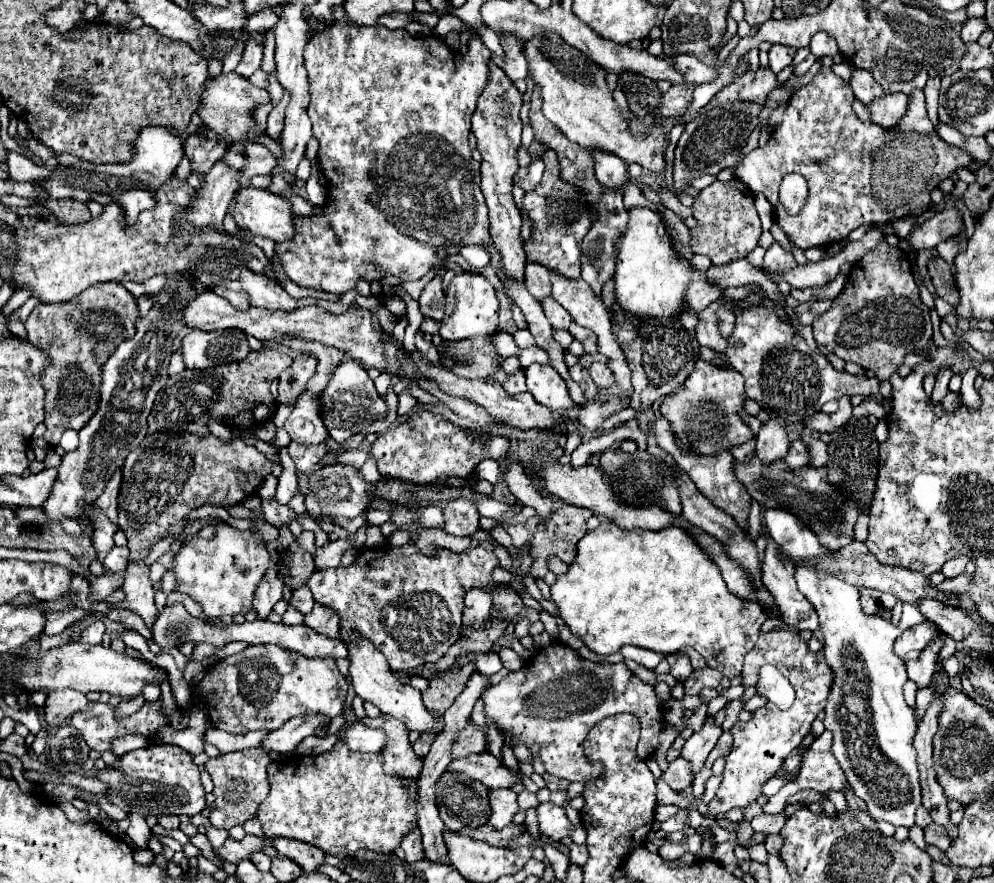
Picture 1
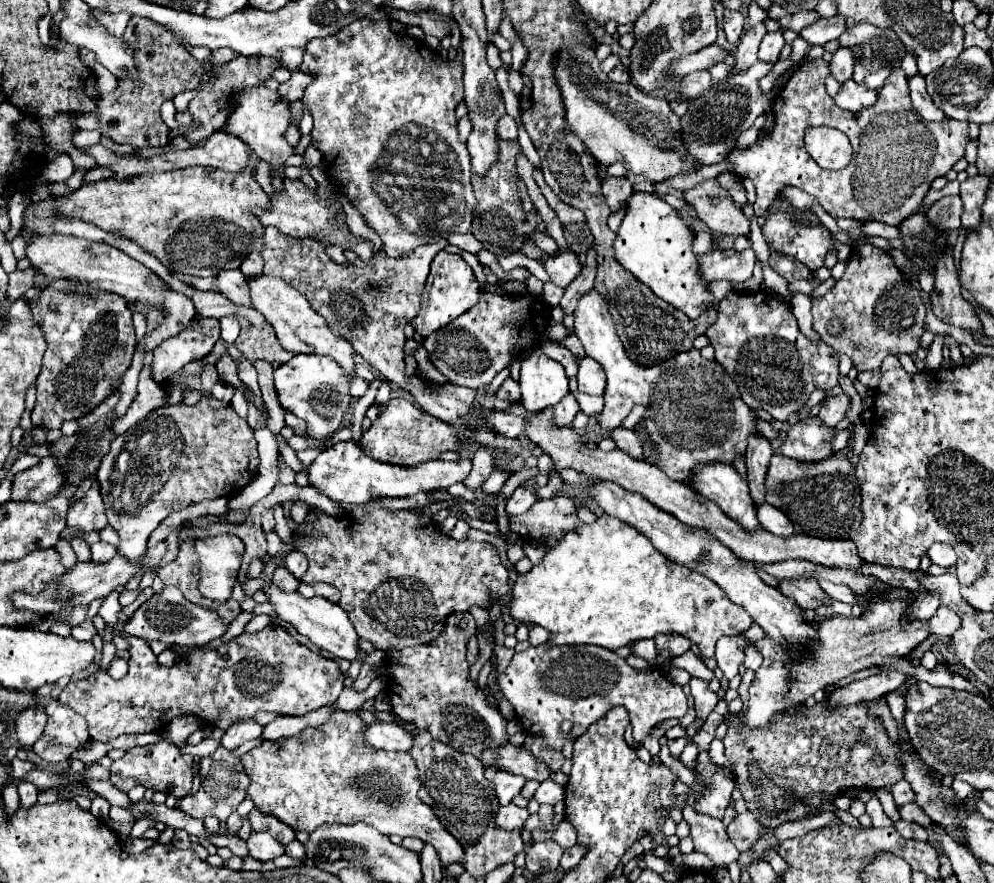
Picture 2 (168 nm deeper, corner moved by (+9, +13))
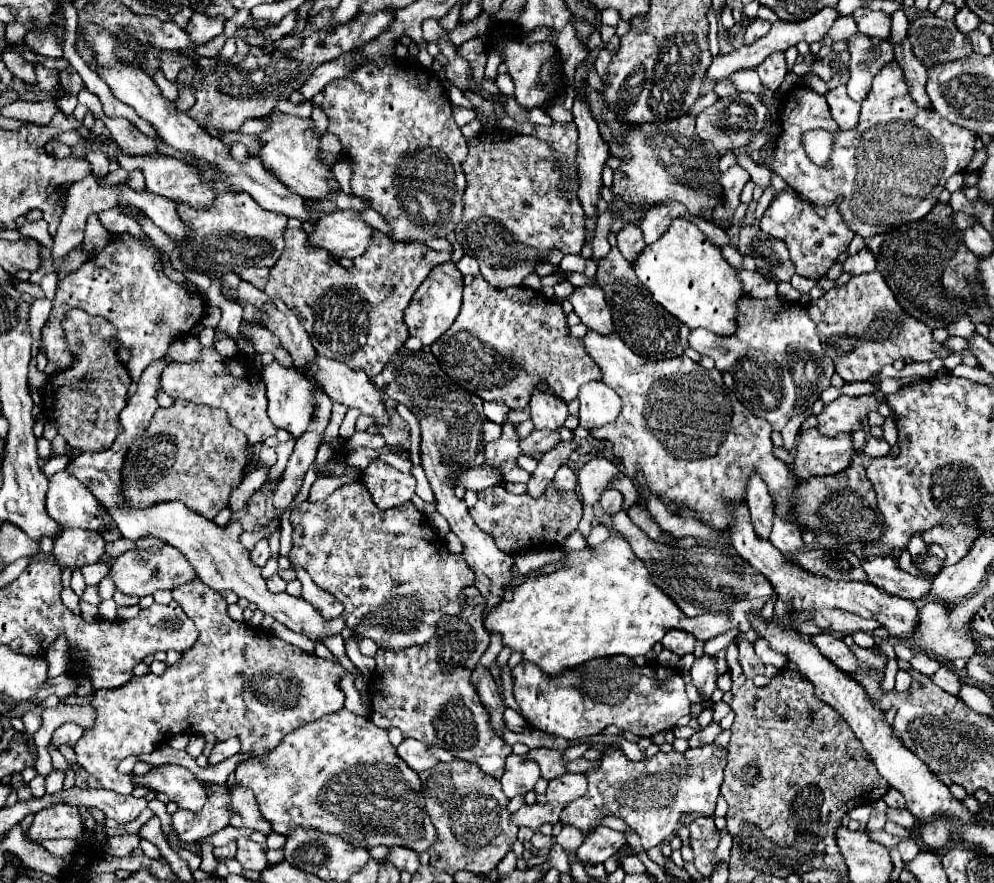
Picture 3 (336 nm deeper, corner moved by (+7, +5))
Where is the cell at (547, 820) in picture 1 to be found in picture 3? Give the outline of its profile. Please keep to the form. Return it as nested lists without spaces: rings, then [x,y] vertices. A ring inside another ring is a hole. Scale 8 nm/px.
[[[565,773],[563,777],[557,777],[549,783],[545,797],[565,807],[573,799],[585,795],[585,791],[587,791],[587,779],[583,773]]]

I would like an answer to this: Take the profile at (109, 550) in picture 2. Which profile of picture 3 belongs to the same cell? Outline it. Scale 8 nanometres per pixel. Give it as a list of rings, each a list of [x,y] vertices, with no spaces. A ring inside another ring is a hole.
[[[105,561],[81,567],[81,573],[83,573],[83,579],[85,579],[87,585],[99,585],[99,581],[107,575],[107,571],[109,571],[109,567],[107,567]]]

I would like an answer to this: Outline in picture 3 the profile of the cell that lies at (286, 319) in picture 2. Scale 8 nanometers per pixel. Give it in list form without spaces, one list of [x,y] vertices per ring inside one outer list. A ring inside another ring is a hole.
[[[317,357],[317,381],[333,403],[357,409],[361,415],[375,419],[375,425],[389,427],[381,391],[369,381],[363,371],[353,371],[345,363]]]

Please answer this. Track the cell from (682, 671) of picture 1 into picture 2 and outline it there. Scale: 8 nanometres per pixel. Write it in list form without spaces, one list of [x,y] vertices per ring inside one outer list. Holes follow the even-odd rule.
[[[657,635],[655,643],[657,643],[657,649],[661,649],[661,651],[667,649],[671,653],[671,657],[679,657],[679,655],[687,653],[691,647],[691,641],[681,635]]]

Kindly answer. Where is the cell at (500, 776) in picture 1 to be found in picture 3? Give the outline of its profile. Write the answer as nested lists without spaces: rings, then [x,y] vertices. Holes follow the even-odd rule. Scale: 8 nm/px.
[[[531,749],[527,753],[529,759],[537,761],[541,767],[541,777],[551,781],[555,777],[561,777],[567,773],[567,761],[565,761],[565,751],[561,749]]]

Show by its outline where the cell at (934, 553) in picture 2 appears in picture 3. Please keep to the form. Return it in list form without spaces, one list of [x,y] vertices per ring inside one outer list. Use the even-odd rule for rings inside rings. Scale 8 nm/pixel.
[[[961,523],[957,527],[951,527],[951,529],[945,529],[945,527],[933,527],[929,531],[925,531],[921,537],[927,545],[931,543],[937,543],[945,549],[947,553],[947,559],[945,559],[945,567],[961,561],[969,547],[973,545],[973,541],[977,539],[977,529],[973,529],[971,525],[967,523]]]

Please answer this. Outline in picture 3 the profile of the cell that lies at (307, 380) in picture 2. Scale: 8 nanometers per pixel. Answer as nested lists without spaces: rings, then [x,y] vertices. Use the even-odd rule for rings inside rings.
[[[273,361],[269,365],[263,365],[261,377],[263,377],[263,383],[267,387],[269,417],[271,417],[273,425],[279,427],[279,429],[289,431],[297,439],[307,429],[307,425],[311,421],[311,413],[313,413],[311,383],[301,373],[297,373],[297,369],[293,369],[293,367],[291,369],[281,367],[277,361]]]

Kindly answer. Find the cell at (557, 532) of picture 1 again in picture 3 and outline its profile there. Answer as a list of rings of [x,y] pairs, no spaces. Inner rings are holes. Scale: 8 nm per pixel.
[[[503,485],[477,491],[477,505],[469,509],[469,515],[477,523],[477,527],[485,533],[489,533],[497,547],[509,555],[517,553],[519,549],[529,551],[541,551],[541,547],[561,547],[565,539],[577,529],[577,523],[581,519],[583,509],[577,505],[575,491],[557,491],[553,485],[545,489],[545,493],[539,499],[533,499],[529,495],[513,495],[507,493]]]

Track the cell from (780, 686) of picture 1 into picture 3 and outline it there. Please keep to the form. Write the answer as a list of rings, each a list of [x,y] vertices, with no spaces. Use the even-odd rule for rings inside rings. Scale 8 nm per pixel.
[[[737,639],[737,649],[739,649],[739,663],[741,663],[741,667],[743,667],[747,677],[753,679],[753,677],[765,673],[765,665],[755,655],[753,643],[749,643],[747,639]]]

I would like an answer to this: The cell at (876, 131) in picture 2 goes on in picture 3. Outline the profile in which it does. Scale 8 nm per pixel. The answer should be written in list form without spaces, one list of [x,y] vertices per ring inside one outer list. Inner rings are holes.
[[[897,61],[887,63],[887,65],[877,73],[877,79],[873,79],[873,85],[871,85],[869,95],[861,102],[861,115],[859,115],[857,127],[853,127],[853,129],[849,129],[849,131],[841,131],[841,129],[837,127],[837,123],[833,121],[831,113],[829,113],[829,105],[827,105],[825,97],[823,97],[823,95],[817,95],[815,91],[811,91],[811,89],[807,89],[807,87],[795,87],[795,89],[787,95],[787,99],[781,103],[779,121],[781,121],[783,131],[781,131],[781,135],[779,135],[777,141],[775,141],[775,159],[773,159],[773,167],[771,167],[771,169],[773,169],[779,177],[783,177],[785,183],[787,183],[789,187],[793,187],[793,189],[795,189],[801,197],[805,197],[809,203],[813,203],[813,205],[837,205],[839,211],[841,211],[841,217],[843,217],[845,225],[847,225],[851,231],[855,231],[857,235],[861,235],[861,237],[871,237],[873,233],[883,233],[883,231],[889,229],[889,227],[897,227],[897,225],[903,225],[903,223],[917,221],[917,219],[925,217],[925,215],[937,205],[939,193],[943,191],[945,181],[947,181],[953,173],[965,171],[967,165],[969,165],[969,161],[971,161],[971,157],[973,157],[973,153],[975,153],[975,147],[973,147],[973,143],[975,143],[975,133],[973,133],[973,131],[967,131],[967,129],[963,129],[963,127],[957,127],[957,125],[949,123],[947,119],[943,119],[941,115],[937,115],[937,111],[933,111],[933,109],[921,109],[921,107],[917,107],[917,105],[913,103],[913,99],[911,99],[911,95],[909,95],[909,89],[907,89],[907,83],[905,83],[903,69],[899,67]],[[811,129],[825,129],[825,131],[829,131],[829,133],[835,135],[833,153],[831,153],[831,157],[829,157],[829,161],[827,161],[827,167],[817,167],[815,163],[811,163],[811,159],[809,159],[807,153],[805,153],[805,147],[803,147],[803,139],[801,139],[801,137],[803,137],[803,133],[807,133],[807,131],[811,131]]]

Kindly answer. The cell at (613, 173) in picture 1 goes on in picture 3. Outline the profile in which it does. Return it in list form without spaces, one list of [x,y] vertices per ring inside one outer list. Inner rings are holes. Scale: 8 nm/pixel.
[[[625,225],[625,227],[617,233],[617,247],[619,247],[621,255],[623,255],[629,263],[633,263],[633,259],[637,259],[637,255],[645,249],[641,229],[635,227],[635,225]]]

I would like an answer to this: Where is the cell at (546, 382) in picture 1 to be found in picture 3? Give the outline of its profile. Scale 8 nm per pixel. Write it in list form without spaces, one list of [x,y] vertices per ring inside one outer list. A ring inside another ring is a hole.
[[[535,391],[529,407],[531,407],[531,421],[535,423],[535,429],[555,431],[565,423],[569,415],[567,405],[561,399],[547,395],[545,391]]]

